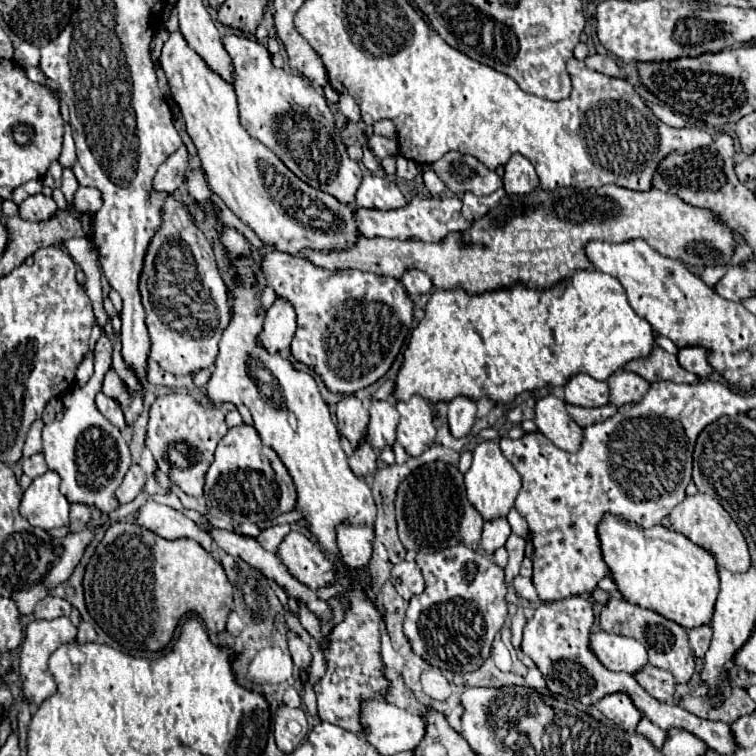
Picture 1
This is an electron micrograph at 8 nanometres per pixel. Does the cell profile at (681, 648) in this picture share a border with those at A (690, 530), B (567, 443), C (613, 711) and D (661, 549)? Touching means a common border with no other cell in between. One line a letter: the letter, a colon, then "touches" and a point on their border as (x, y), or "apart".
A: apart
B: apart
C: apart
D: touches (651, 610)

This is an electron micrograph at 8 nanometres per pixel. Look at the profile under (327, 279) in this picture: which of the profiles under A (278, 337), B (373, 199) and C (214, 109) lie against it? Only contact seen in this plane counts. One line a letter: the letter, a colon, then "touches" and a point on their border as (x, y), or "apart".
A: touches (295, 319)
B: apart
C: touches (288, 253)

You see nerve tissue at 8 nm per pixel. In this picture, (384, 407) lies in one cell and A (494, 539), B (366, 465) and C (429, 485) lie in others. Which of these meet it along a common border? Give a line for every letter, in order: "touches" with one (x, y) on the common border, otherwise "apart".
A: apart
B: touches (372, 446)
C: apart

